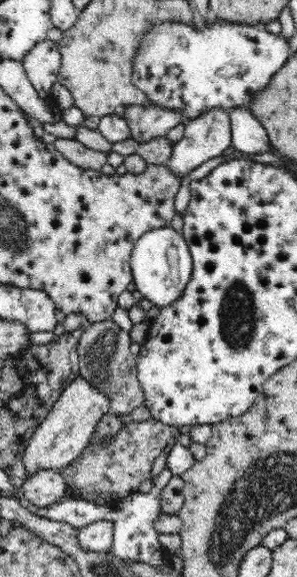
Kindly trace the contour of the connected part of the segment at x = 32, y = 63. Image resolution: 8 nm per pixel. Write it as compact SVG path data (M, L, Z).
M51 40L39 42L33 50L25 54L23 66L31 84L39 92L39 98L51 102L51 88L57 82L63 66L63 56L57 48L57 42Z

